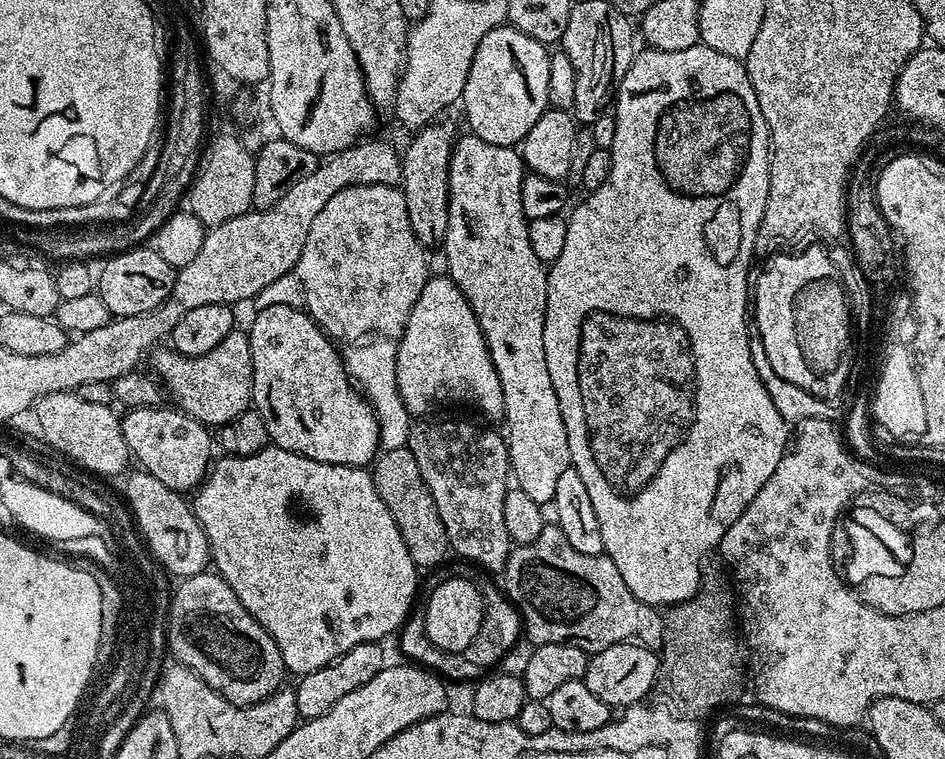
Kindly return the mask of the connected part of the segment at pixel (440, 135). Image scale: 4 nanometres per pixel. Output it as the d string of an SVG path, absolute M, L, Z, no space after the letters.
M431 122L417 131L408 149L402 152L402 191L406 198L406 214L410 214L410 230L414 230L414 238L418 238L420 245L426 250L439 249L446 238L446 226L450 226L450 186L448 175L450 174L450 158L452 157L452 145L454 135L448 124Z

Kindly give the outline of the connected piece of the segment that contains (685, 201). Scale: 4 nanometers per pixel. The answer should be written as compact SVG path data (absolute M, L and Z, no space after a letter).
M701 42L701 43L699 43L699 44L695 44L695 45L694 45L694 46L690 46L690 50L658 50L658 49L657 49L657 48L650 48L650 47L645 47L645 48L644 48L644 49L643 49L643 51L644 51L644 52L640 52L640 51L637 51L637 52L636 52L636 53L635 53L635 55L633 55L633 57L632 57L632 65L631 65L631 66L630 66L630 70L626 70L626 78L622 78L622 82L621 82L621 83L620 83L620 85L619 85L619 86L618 86L618 90L617 90L617 91L616 91L616 98L615 98L615 101L614 101L614 115L615 115L615 117L616 117L616 129L615 129L615 130L614 130L614 146L613 146L613 147L612 147L612 149L610 149L610 151L611 151L611 154L612 154L612 161L611 161L611 162L610 162L610 178L609 178L609 179L608 179L608 180L607 180L607 181L606 181L606 182L602 182L602 186L598 186L598 190L594 190L594 191L593 191L593 192L589 192L589 193L587 193L587 195L585 195L585 196L584 196L584 197L583 197L583 198L584 198L584 199L585 199L585 200L584 200L584 201L582 201L582 202L581 202L581 204L580 204L580 205L578 205L578 206L577 206L577 208L576 208L576 209L574 209L574 210L573 210L573 212L572 212L572 217L571 217L571 216L570 216L570 215L569 215L569 216L568 216L568 217L567 217L567 220L566 220L566 221L567 221L567 224L566 224L566 244L565 244L565 246L563 246L563 247L562 247L562 254L558 254L558 258L557 258L557 259L556 259L556 260L554 260L554 261L551 261L551 264L550 264L550 267L549 267L549 268L548 268L548 293L547 293L547 294L546 294L546 314L545 314L545 315L544 315L544 333L543 333L543 334L542 334L542 342L543 342L543 343L544 343L544 349L545 349L545 350L546 350L546 370L550 370L550 382L554 382L554 394L558 394L558 406L559 406L559 407L560 407L560 409L561 409L561 410L562 410L562 422L563 422L563 423L564 423L564 425L565 425L565 426L566 426L566 438L567 438L567 439L568 439L568 441L569 441L569 442L570 442L570 458L571 458L571 459L572 459L572 463L571 463L571 467L573 467L573 468L575 468L575 470L576 470L576 473L577 473L577 474L578 474L578 475L580 475L580 477L581 477L581 478L582 478L582 482L583 482L583 484L584 484L584 485L586 485L586 491L587 491L587 492L589 492L589 493L590 493L590 503L592 503L592 504L593 504L593 506L594 506L594 514L595 514L595 515L596 515L596 517L597 517L597 518L598 518L598 526L599 526L599 527L600 527L600 529L601 529L601 530L602 530L602 542L603 542L603 543L604 543L604 551L605 551L605 553L606 553L606 554L607 554L607 555L608 555L608 557L609 557L609 558L611 558L611 560L612 560L612 561L613 561L613 562L614 562L614 566L618 566L618 574L622 574L622 582L626 582L626 586L630 586L630 590L631 590L631 591L632 591L632 592L633 592L633 594L635 594L635 596L637 596L637 597L638 597L638 598L639 598L639 600L640 600L640 601L641 601L641 602L643 602L643 604L650 604L650 605L653 605L653 606L661 606L661 605L660 605L660 604L664 604L664 605L663 605L663 606L671 606L671 605L674 605L674 604L681 604L681 602L683 602L683 600L688 600L688 599L689 599L689 598L691 598L691 597L692 597L692 595L693 595L693 594L694 594L694 593L696 593L696 592L697 592L697 591L698 591L698 590L699 590L699 589L700 589L700 585L701 585L701 583L702 583L702 571L701 571L701 572L700 572L700 559L702 559L702 558L703 558L703 556L704 556L704 555L706 555L706 554L707 554L707 552L708 552L708 551L710 551L710 550L711 550L711 548L712 548L712 551L713 551L713 549L715 549L715 548L716 548L716 547L717 547L717 545L719 545L719 543L720 543L720 539L722 539L722 538L723 538L723 537L724 537L724 535L725 535L725 534L726 534L726 530L730 530L730 526L734 526L734 522L738 522L738 518L739 518L739 517L740 517L740 515L741 515L741 514L742 514L742 510L746 510L746 506L750 506L750 502L754 502L754 494L758 494L758 490L762 490L762 486L766 486L766 481L767 481L767 480L768 480L768 479L769 479L769 478L770 478L770 474L774 474L774 470L775 470L775 469L776 469L776 468L777 468L777 467L778 467L778 462L782 462L782 458L783 458L783 457L784 457L784 454L785 454L785 451L786 451L786 449L787 449L787 448L788 448L788 447L789 447L789 444L790 444L790 424L789 424L789 421L787 421L787 420L785 420L785 418L784 418L784 414L783 414L783 411L782 411L782 408L781 408L781 405L779 405L779 406L778 406L778 405L776 405L776 404L775 404L775 402L774 402L774 401L772 401L772 396L771 396L771 394L770 394L770 393L768 393L768 388L767 388L767 386L766 386L766 385L764 385L764 380L763 380L763 378L762 378L762 377L760 377L760 372L759 372L759 370L758 370L758 369L756 369L756 360L755 360L755 358L754 358L754 357L752 357L752 344L753 344L753 348L754 348L754 340L753 340L753 337L752 337L752 336L751 336L751 335L750 335L750 276L749 276L749 280L748 280L748 271L750 271L750 270L751 270L751 268L752 268L752 256L753 256L753 257L755 257L755 256L756 256L756 255L757 255L757 251L756 251L756 239L757 239L757 238L758 238L758 230L759 230L759 229L760 229L760 223L761 223L761 222L762 222L762 214L763 214L763 213L764 213L764 211L765 211L765 210L766 210L766 198L767 198L767 197L768 197L768 187L769 187L769 186L770 186L770 145L769 145L769 142L768 142L768 127L767 127L767 126L766 126L766 118L762 118L762 106L758 106L758 94L754 94L754 86L750 86L750 74L749 74L749 73L748 73L748 70L747 70L747 67L745 67L745 65L744 65L744 64L743 64L743 63L741 63L741 61L740 61L740 60L739 60L739 59L737 59L737 57L734 57L734 56L727 56L727 55L726 55L726 54L718 54L718 50L714 50L714 49L713 49L713 48L708 48L708 47L706 47L706 46L705 46L705 44L704 44L704 43L703 43L703 42Z

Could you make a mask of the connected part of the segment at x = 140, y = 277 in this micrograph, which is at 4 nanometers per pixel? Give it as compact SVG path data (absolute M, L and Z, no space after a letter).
M150 246L132 248L103 261L104 269L98 272L98 295L106 302L113 317L141 316L155 312L169 296L176 281L176 272Z

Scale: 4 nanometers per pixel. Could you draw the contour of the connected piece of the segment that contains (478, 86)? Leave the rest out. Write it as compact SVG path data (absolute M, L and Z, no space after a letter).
M501 26L490 30L478 44L462 97L464 116L472 127L469 128L471 135L482 138L488 144L519 145L520 141L526 138L530 126L534 126L534 122L538 122L538 118L542 118L542 114L549 109L548 87L551 61L549 49L545 44L522 34L517 28Z

